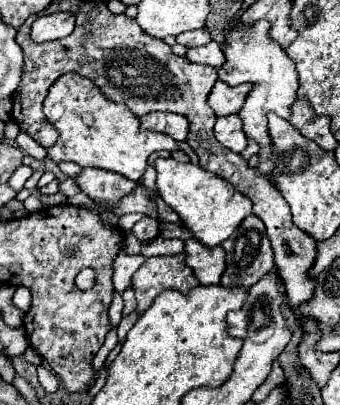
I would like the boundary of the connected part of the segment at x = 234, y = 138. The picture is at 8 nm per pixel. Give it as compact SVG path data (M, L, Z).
M236 114L218 118L216 126L214 126L214 136L226 148L230 148L232 152L238 152L238 154L248 146L246 136L242 132L242 120Z

